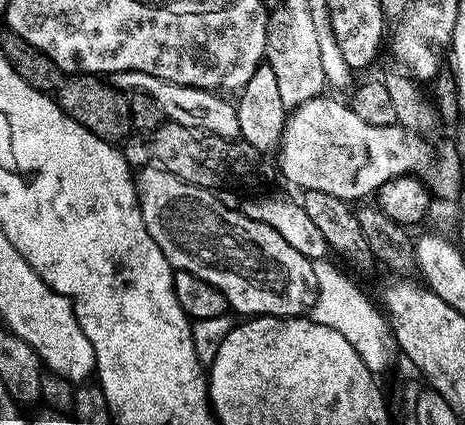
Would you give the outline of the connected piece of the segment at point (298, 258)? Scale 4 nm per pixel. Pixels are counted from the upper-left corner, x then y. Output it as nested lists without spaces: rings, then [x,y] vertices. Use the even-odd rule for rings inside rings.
[[[143,166],[138,169],[135,189],[139,192],[141,218],[145,218],[145,230],[161,246],[165,258],[172,269],[197,274],[205,282],[217,286],[225,294],[228,305],[244,317],[281,316],[299,318],[310,313],[315,306],[318,294],[317,277],[311,257],[293,250],[273,226],[260,220],[254,220],[244,214],[238,207],[230,208],[218,200],[210,188],[199,188],[195,184],[177,178],[158,166]]]

